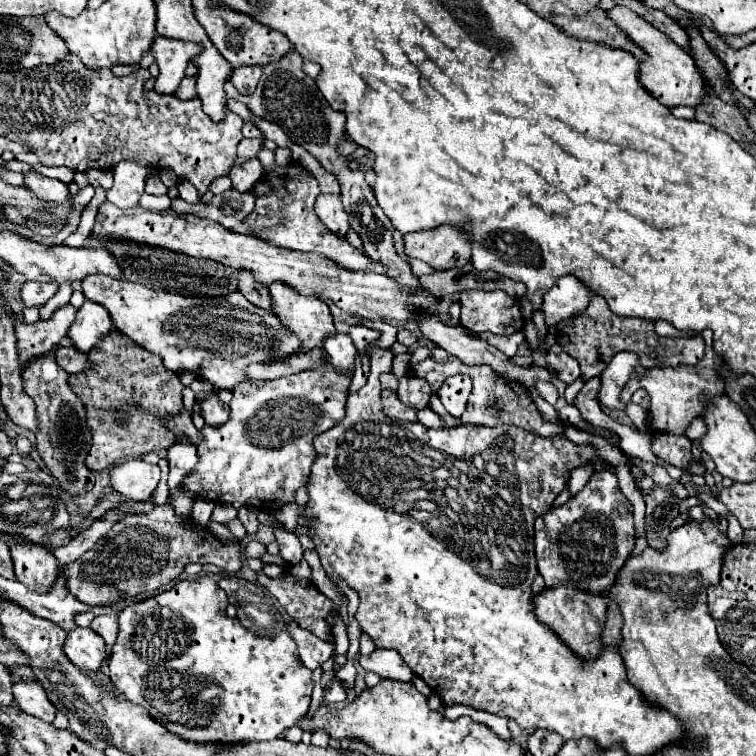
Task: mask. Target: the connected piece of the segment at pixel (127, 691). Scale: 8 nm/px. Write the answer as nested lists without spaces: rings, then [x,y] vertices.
[[[199,576],[199,578],[201,578],[199,582],[177,582],[173,590],[167,590],[167,592],[163,592],[155,598],[143,600],[143,602],[135,602],[135,604],[131,604],[119,612],[119,634],[117,634],[117,640],[111,648],[111,656],[107,660],[109,678],[121,696],[143,706],[151,714],[151,718],[155,718],[171,734],[177,734],[183,740],[189,740],[195,744],[199,744],[199,742],[233,744],[233,742],[241,742],[241,740],[253,740],[253,742],[275,740],[287,728],[297,724],[299,718],[303,718],[307,714],[309,704],[311,704],[311,692],[315,686],[313,684],[313,672],[299,662],[297,644],[291,638],[291,634],[287,632],[287,628],[283,628],[277,636],[257,636],[255,632],[249,632],[249,628],[245,628],[237,618],[229,618],[225,614],[225,608],[229,606],[229,602],[227,602],[227,594],[217,586],[217,582],[213,582],[211,576]]]

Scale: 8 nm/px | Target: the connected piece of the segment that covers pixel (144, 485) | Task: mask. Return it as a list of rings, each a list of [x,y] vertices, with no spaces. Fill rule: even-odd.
[[[127,460],[109,470],[109,488],[131,500],[147,500],[155,492],[159,476],[161,470],[157,464]]]

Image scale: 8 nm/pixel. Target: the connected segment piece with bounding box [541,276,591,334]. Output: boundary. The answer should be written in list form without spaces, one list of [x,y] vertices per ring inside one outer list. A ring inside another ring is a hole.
[[[563,276],[557,280],[557,284],[543,296],[543,316],[547,324],[547,332],[553,334],[557,330],[557,324],[579,316],[591,300],[589,288],[581,284],[575,276]]]

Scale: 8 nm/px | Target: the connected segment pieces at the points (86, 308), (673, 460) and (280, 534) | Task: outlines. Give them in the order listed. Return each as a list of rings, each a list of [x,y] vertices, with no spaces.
[[[85,300],[83,306],[77,310],[77,320],[69,326],[67,336],[71,338],[77,352],[89,354],[89,350],[101,340],[101,336],[107,336],[109,332],[113,332],[109,312],[103,306]]]
[[[653,436],[651,452],[677,468],[691,464],[691,440],[687,436]]]
[[[273,528],[275,540],[279,544],[279,554],[289,562],[297,564],[303,558],[303,548],[299,544],[299,538],[295,534],[289,534],[285,528]]]

